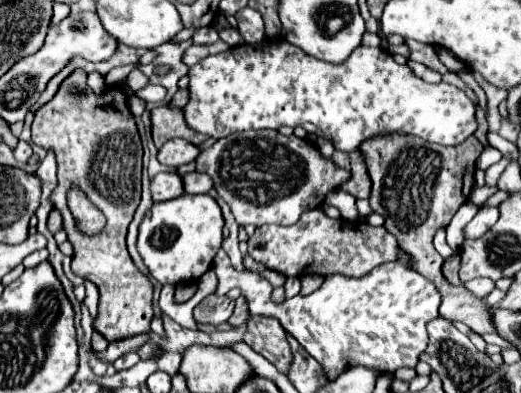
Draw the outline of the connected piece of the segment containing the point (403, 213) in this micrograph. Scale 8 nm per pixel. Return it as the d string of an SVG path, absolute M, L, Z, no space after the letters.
M380 135L378 139L366 139L360 147L368 163L372 179L370 207L386 219L386 229L398 239L398 245L412 257L414 271L430 279L442 295L440 315L448 321L462 321L476 333L494 333L490 311L484 303L464 287L450 285L440 267L444 259L432 245L432 237L440 227L446 227L458 207L468 199L474 187L476 159L482 153L482 143L476 135L470 135L458 147L428 145L414 135Z

